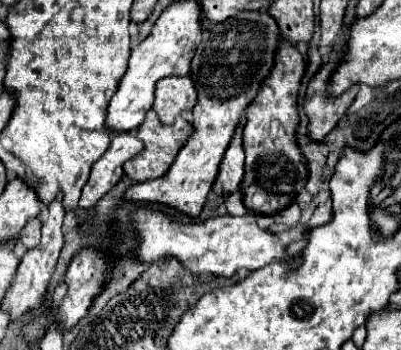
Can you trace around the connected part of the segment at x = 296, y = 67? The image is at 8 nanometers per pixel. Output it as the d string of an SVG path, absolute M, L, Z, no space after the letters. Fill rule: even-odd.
M281 39L281 45L277 45L277 57L273 69L269 77L265 77L265 85L261 85L255 101L251 101L249 109L245 111L247 123L245 119L241 119L241 125L237 125L237 133L233 135L233 141L225 151L221 169L213 183L215 193L233 193L241 185L245 189L245 201L243 201L245 207L261 215L275 215L295 201L299 191L305 187L309 175L307 165L303 163L303 155L295 143L295 129L299 125L297 91L303 73L305 73L303 55L297 51L295 45L289 45L285 39ZM243 161L245 161L245 177L243 177Z

